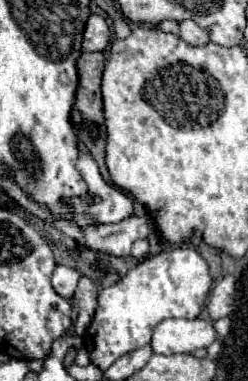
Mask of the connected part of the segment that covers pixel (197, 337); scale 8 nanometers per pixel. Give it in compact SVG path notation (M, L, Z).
M164 319L152 335L152 349L160 355L192 353L210 347L216 339L216 329L206 319Z

